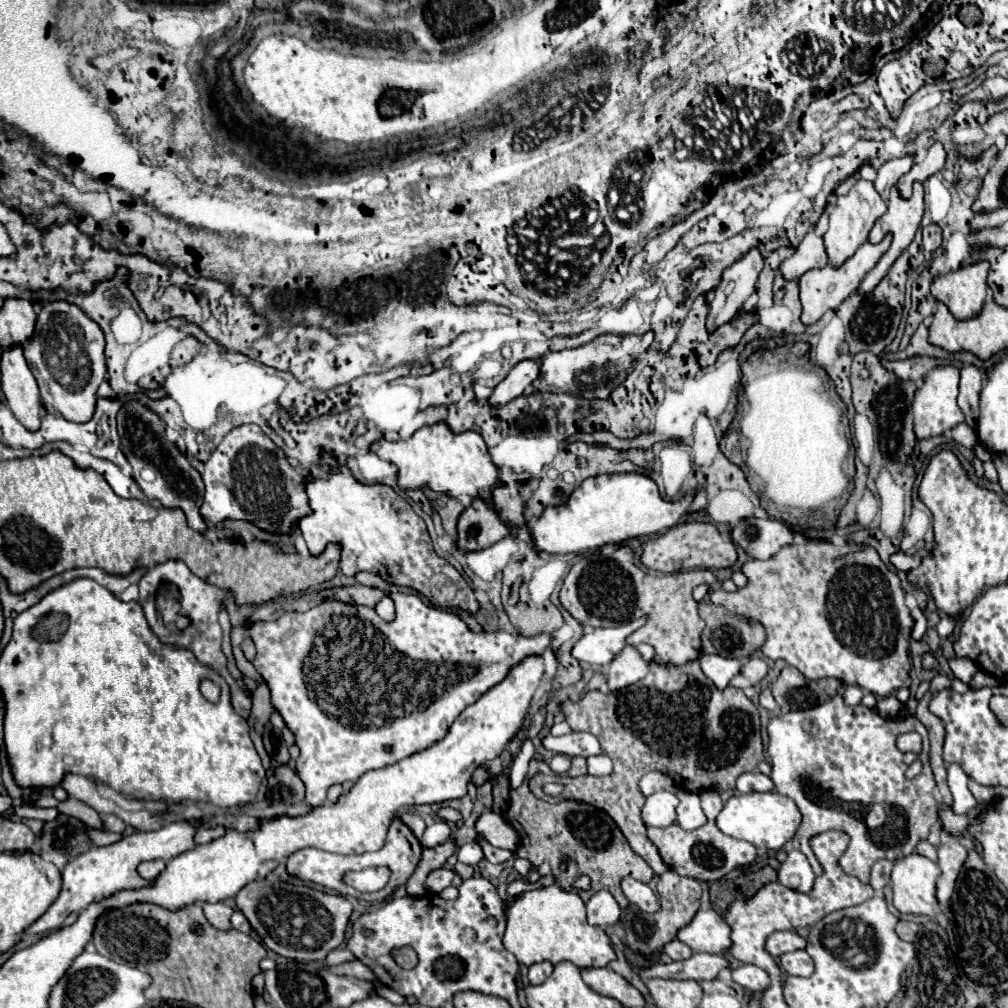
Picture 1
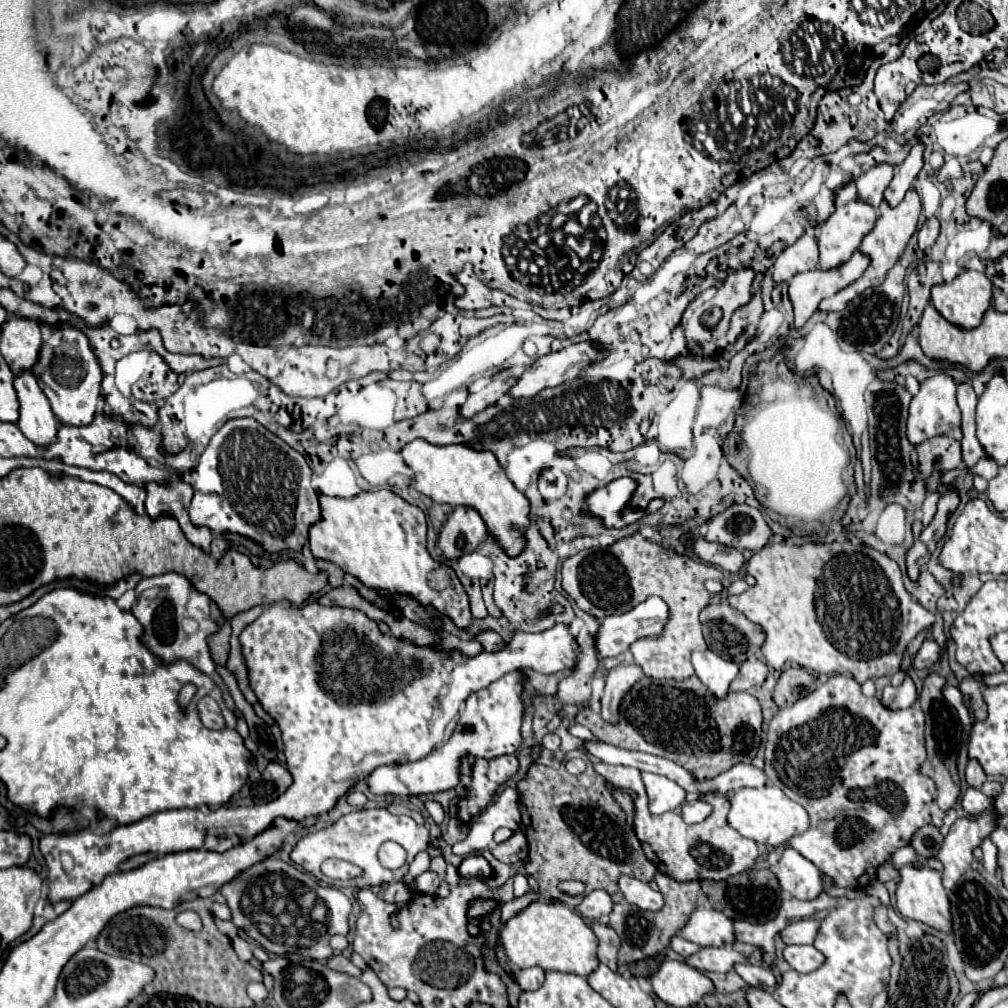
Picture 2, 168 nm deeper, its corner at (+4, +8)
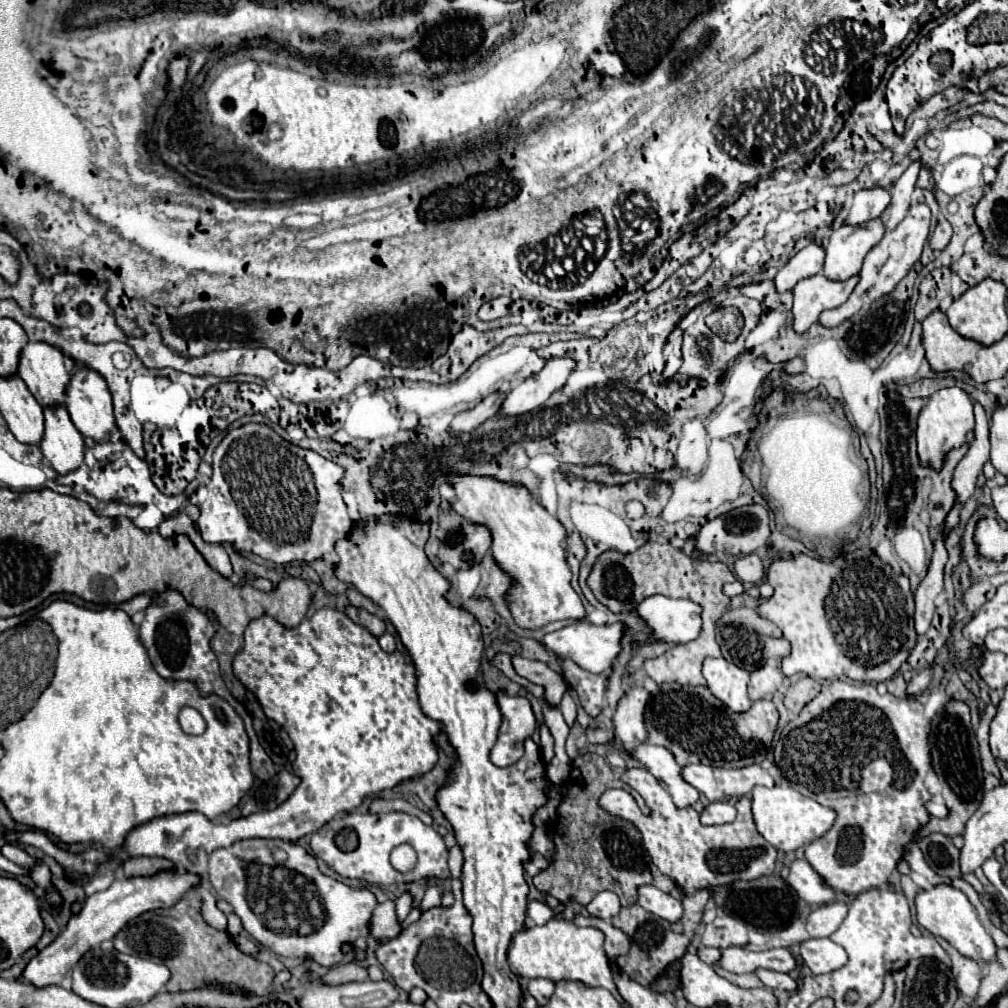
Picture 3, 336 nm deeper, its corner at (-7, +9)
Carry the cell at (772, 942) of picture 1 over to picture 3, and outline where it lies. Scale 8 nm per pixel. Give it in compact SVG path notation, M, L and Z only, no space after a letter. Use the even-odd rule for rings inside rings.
M835 901L835 903L815 909L807 917L809 937L829 937L833 931L837 931L839 923L843 923L845 915L847 915L847 905L841 901Z

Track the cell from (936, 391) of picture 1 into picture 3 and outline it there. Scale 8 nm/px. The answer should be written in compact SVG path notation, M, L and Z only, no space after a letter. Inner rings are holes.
M945 387L935 391L929 397L929 403L921 409L919 423L917 423L917 451L919 451L921 463L941 469L945 453L955 447L961 447L965 443L965 435L973 431L973 427L975 427L973 401L963 389Z

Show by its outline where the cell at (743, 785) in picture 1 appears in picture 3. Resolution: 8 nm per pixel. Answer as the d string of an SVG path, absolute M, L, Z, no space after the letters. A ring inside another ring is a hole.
M685 765L681 777L703 793L709 801L723 801L729 797L743 797L755 785L771 787L773 777L759 765L741 769L717 769L707 765Z

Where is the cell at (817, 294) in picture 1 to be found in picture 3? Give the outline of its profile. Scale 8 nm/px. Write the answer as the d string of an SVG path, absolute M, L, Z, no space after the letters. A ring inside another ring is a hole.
M823 273L801 279L793 289L793 329L797 333L805 333L819 319L819 313L823 309L833 309L845 303L857 283L859 275L853 275L847 281L831 281Z

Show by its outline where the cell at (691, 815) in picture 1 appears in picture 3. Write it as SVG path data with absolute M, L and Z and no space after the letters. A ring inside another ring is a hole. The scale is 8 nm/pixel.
M715 801L709 803L701 813L703 825L719 825L719 823L731 823L735 819L735 807L729 801Z

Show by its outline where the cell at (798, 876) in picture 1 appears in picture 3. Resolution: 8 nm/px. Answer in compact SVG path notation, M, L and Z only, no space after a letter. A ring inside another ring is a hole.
M795 859L791 863L791 873L787 877L787 883L809 905L833 903L839 897L839 893L825 883L825 879L809 865L807 859Z

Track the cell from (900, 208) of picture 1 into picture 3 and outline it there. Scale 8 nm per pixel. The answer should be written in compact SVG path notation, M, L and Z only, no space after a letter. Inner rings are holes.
M915 203L909 207L907 217L893 229L887 231L885 237L881 239L881 243L877 243L865 257L863 267L861 267L861 281L855 287L855 291L851 293L851 297L847 299L847 303L835 307L835 309L827 309L821 313L819 321L825 327L837 327L839 323L843 323L845 319L849 319L851 315L855 315L865 303L873 303L875 299L879 299L881 295L887 295L895 289L895 285L909 273L909 269L917 263L917 259L921 257L923 245L929 237L929 219L931 219L931 209L927 207L927 203Z

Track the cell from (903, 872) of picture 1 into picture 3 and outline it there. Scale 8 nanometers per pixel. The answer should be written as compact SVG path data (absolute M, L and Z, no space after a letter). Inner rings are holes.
M947 883L933 885L931 889L917 893L915 909L917 909L919 925L923 925L933 935L947 939L961 955L965 955L969 959L975 959L977 963L995 959L997 947L995 947L991 935L983 929L975 907L969 903L969 899L965 897L963 891L959 891L959 889L955 889L953 885L947 885Z

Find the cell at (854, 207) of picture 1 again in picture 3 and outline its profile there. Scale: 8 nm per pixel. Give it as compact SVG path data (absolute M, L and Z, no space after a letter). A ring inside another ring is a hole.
M877 217L877 219L871 219L867 223L861 223L861 225L841 225L839 229L833 231L831 239L829 239L829 245L825 247L825 269L823 269L823 275L833 279L833 281L845 281L849 279L851 275L857 275L861 271L861 263L867 255L867 251L879 243L885 235L885 225L883 221Z

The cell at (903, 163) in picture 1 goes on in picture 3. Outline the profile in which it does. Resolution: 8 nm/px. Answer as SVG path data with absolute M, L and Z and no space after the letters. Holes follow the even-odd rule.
M869 187L869 189L861 189L855 193L855 199L853 199L853 207L849 211L849 217L845 223L851 223L851 225L861 225L869 219L875 219L879 217L887 205L891 201L891 195L885 187Z

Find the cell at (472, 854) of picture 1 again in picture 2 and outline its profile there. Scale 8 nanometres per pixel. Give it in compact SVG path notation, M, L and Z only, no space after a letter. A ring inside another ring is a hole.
M504 788L504 792L478 816L468 836L452 846L452 852L456 856L468 856L470 852L486 850L492 842L492 834L502 826L510 830L520 826L520 802L516 788Z

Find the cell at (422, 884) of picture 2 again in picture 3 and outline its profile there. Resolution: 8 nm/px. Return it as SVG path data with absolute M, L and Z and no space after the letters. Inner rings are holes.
M431 885L431 887L427 887L427 891L425 891L425 897L423 897L423 901L421 901L421 909L427 911L427 909L437 907L437 905L441 905L441 891L439 891L439 887Z

